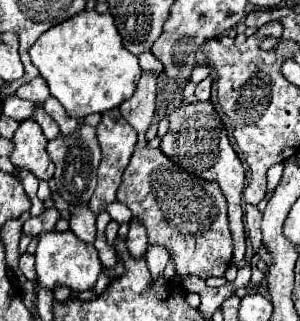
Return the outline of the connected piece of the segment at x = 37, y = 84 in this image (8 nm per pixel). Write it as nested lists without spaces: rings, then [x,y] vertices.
[[[36,76],[34,80],[22,84],[22,86],[18,88],[16,96],[22,98],[22,100],[30,100],[30,102],[42,104],[42,102],[50,96],[50,92],[48,92],[48,84],[42,80],[42,76]]]

